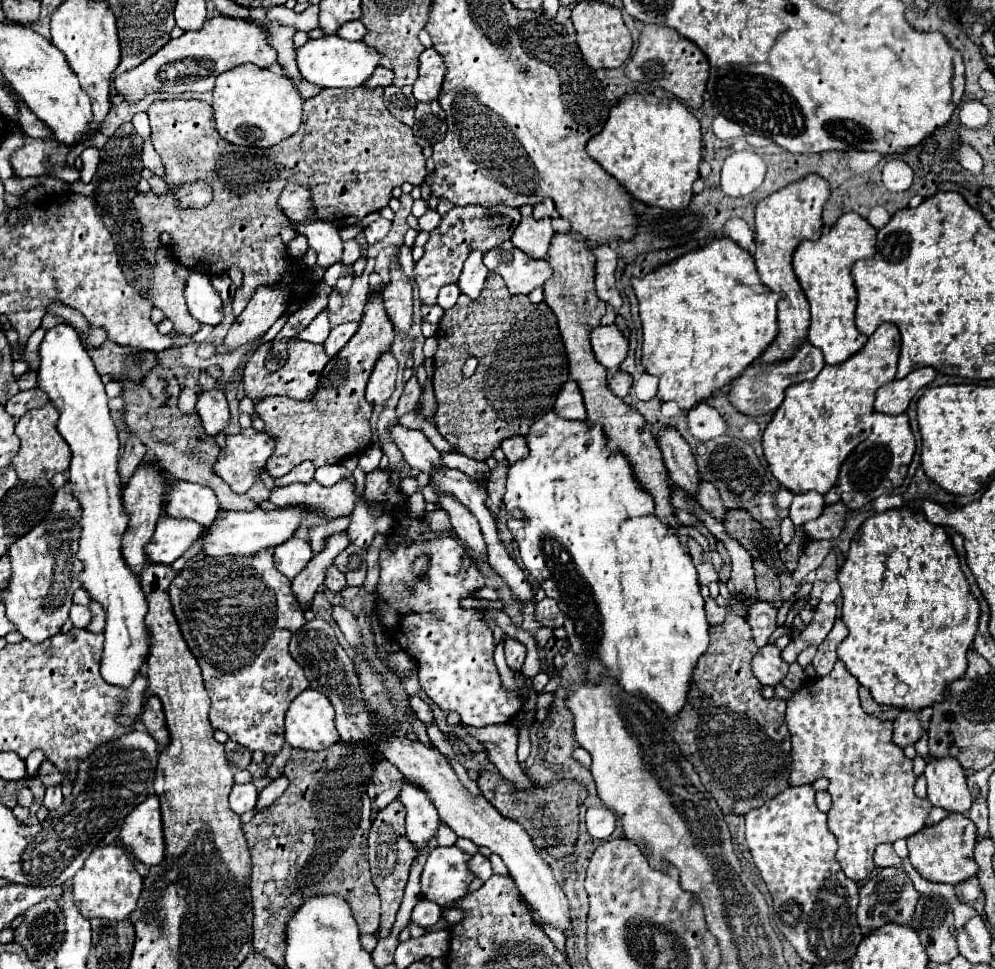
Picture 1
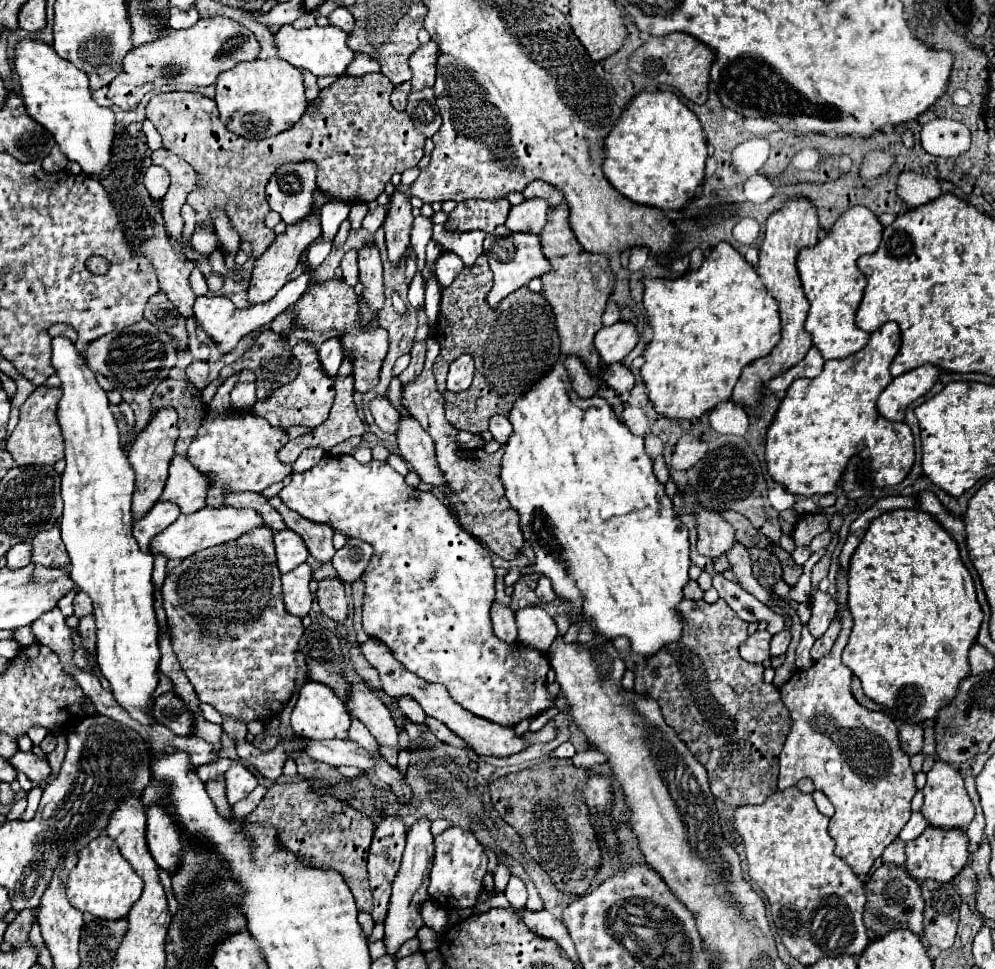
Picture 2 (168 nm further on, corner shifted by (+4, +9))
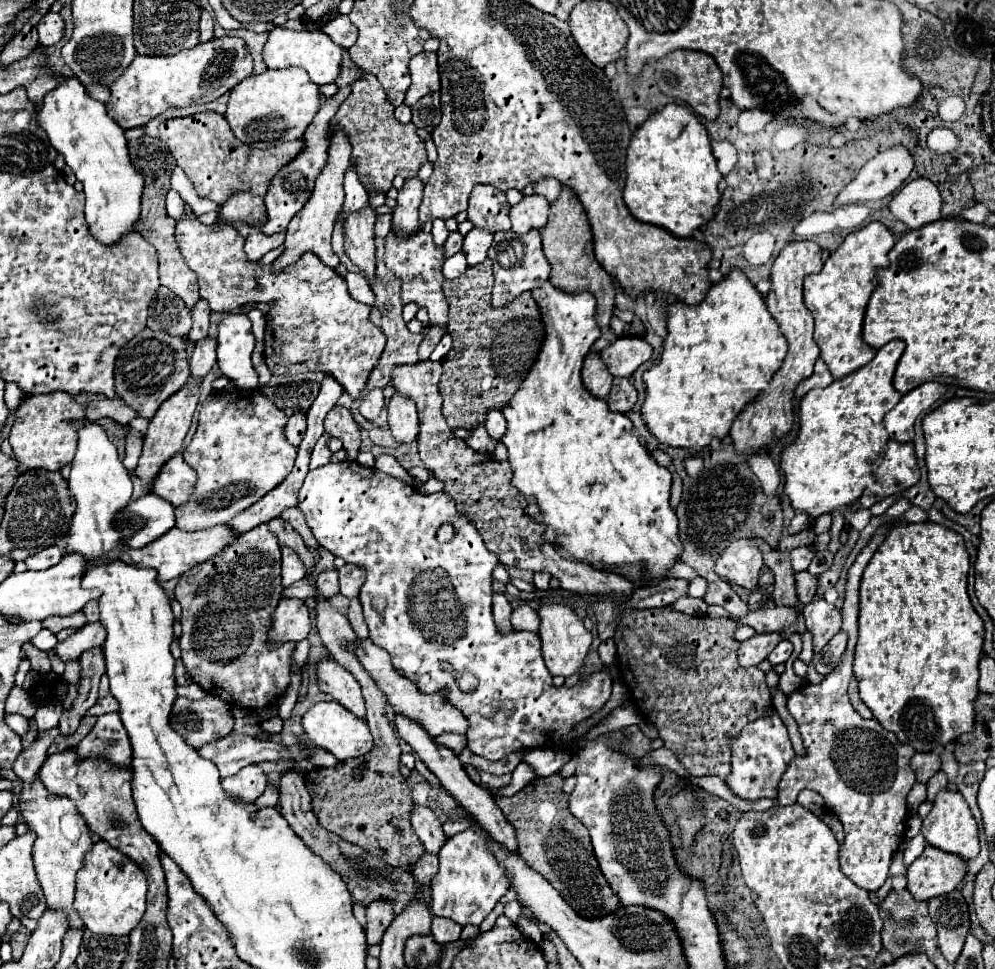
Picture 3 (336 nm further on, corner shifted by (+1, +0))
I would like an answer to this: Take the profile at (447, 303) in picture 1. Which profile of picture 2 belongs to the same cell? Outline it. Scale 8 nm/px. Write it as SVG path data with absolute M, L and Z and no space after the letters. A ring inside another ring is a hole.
M442 252L436 260L436 278L442 288L452 284L452 280L458 276L458 272L464 268L462 260L452 252Z

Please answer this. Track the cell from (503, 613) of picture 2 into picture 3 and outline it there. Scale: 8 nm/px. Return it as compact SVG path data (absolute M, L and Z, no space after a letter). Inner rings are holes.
M493 593L493 619L503 635L513 633L513 625L509 619L511 613L513 613L513 607L511 607L509 599L503 593Z

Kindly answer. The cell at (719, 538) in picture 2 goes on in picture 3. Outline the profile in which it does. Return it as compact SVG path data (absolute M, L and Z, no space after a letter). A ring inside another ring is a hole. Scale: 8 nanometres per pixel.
M751 539L731 541L731 545L715 561L715 573L745 589L755 589L759 581L759 569L763 565L761 551Z

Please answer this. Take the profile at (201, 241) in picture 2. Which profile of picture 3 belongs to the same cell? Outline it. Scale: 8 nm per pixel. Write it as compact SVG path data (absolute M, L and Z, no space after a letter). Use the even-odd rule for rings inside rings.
M235 193L221 207L215 227L225 225L225 223L235 223L235 221L245 221L251 227L263 217L267 217L267 213L265 213L265 205L261 197L251 195L251 193Z

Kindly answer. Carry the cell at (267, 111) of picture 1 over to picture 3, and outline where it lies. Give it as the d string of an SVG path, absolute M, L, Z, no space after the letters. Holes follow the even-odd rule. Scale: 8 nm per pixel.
M287 67L279 71L267 69L261 75L251 75L229 91L225 119L235 137L255 149L267 149L285 141L301 139L321 105L321 93L311 83L307 71L301 67Z

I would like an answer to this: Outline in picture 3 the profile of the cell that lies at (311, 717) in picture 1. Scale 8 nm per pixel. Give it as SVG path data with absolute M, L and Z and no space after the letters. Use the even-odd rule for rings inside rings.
M321 701L317 705L313 705L303 717L301 717L301 725L307 733L307 737L311 739L311 743L315 747L321 747L329 753L333 753L339 761L345 759L353 759L359 757L363 753L367 753L373 747L373 739L369 733L369 727L365 721L357 719L355 715L351 715L343 705L339 705L337 701Z

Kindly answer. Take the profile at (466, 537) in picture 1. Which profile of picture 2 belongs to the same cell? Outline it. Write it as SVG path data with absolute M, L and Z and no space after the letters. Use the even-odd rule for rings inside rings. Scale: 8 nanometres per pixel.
M404 414L400 416L396 438L400 456L412 466L412 470L420 476L420 480L430 482L434 488L446 494L448 486L444 484L444 476L436 464L434 440L428 436L428 432L412 416Z

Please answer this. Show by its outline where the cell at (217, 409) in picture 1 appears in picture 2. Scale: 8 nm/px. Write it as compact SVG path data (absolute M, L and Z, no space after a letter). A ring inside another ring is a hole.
M192 360L192 364L186 368L188 380L198 388L204 390L206 388L206 378L208 378L208 364L204 360Z

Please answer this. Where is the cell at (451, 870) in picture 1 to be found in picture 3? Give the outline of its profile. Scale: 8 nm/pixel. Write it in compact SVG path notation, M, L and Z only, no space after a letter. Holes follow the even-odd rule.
M469 827L447 839L439 849L439 871L431 881L431 911L433 915L449 917L459 925L481 925L507 889L509 881L503 867L485 849L483 835Z

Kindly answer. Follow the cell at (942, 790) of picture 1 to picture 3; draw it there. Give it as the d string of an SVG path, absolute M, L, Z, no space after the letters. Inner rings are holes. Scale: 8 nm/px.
M941 789L933 801L931 813L923 819L921 827L923 837L927 839L929 845L939 847L947 853L961 855L963 859L973 859L979 853L979 831L977 831L977 821L973 819L967 803L963 801L963 795L953 789Z

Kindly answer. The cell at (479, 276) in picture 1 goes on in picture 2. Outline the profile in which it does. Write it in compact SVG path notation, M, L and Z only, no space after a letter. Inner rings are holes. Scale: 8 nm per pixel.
M434 224L432 239L438 242L446 252L454 252L462 258L466 266L472 266L476 258L482 254L482 240L486 232L472 230L472 232L452 232L444 224Z

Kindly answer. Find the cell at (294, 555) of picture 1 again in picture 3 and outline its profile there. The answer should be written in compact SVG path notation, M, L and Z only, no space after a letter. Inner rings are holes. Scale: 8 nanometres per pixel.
M281 547L281 553L283 553L283 573L281 573L283 587L289 587L295 581L305 577L305 565L303 565L303 561L299 561L299 555L293 549Z

